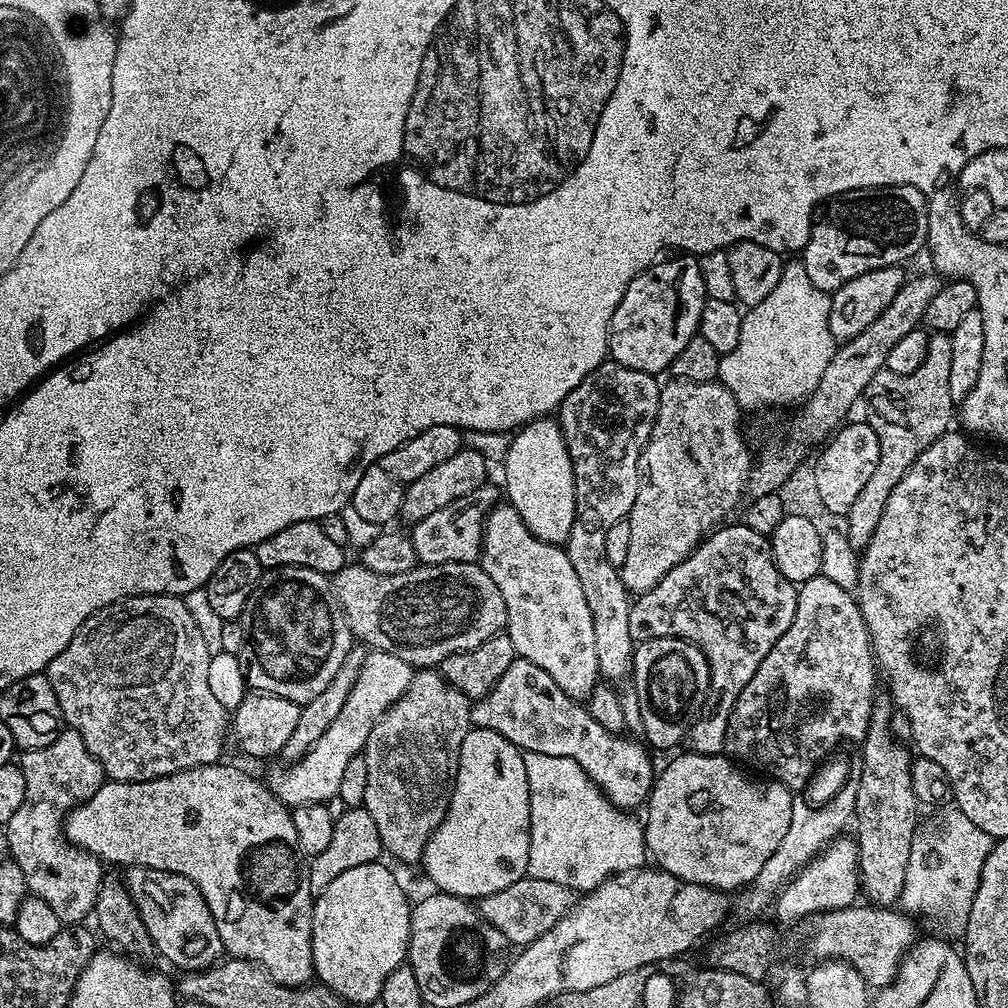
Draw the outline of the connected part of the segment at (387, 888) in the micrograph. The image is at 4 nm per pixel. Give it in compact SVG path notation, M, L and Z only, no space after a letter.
M384 862L367 864L366 866L353 866L351 870L346 870L326 886L314 900L312 905L312 971L315 979L321 984L330 986L334 994L338 994L349 1005L352 1004L373 1004L375 1005L382 994L382 986L386 986L386 978L394 974L394 970L399 964L405 963L408 955L408 939L410 938L410 914L412 913L412 904L408 896L404 893L404 888L400 885L400 880L384 865Z

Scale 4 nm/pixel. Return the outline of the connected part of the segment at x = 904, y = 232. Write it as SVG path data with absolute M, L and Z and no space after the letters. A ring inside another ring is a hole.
M914 186L863 188L834 196L823 205L818 219L810 230L810 238L802 249L802 261L814 286L831 294L846 282L850 282L850 278L858 278L858 274L903 265L905 263L903 260L910 259L919 248L921 251L927 242L928 199L918 189Z

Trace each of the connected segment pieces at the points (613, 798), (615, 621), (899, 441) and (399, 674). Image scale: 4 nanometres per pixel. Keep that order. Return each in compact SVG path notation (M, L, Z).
M517 659L498 678L494 690L490 690L480 700L471 705L472 724L478 728L489 728L502 738L524 752L537 752L538 754L554 754L558 758L570 758L576 760L582 770L594 783L599 786L601 792L615 808L625 810L636 810L643 805L652 792L652 781L654 779L654 768L652 772L652 760L648 757L649 749L639 739L629 738L624 734L617 734L610 730L602 730L594 718L590 718L587 707L581 701L572 700L560 689L558 682L542 670L542 666L534 666L534 662Z
M608 358L598 365L591 374L582 378L570 394L566 394L558 409L558 423L566 450L570 454L570 462L574 470L574 486L576 487L576 513L574 526L570 526L570 534L566 551L574 570L578 573L578 583L590 606L590 618L594 618L594 646L598 653L598 670L601 677L608 682L627 681L632 674L632 653L634 641L630 634L630 596L624 590L620 570L606 558L606 534L613 528L614 522L625 519L629 506L634 502L640 485L640 455L644 443L650 438L650 430L656 421L660 405L661 381L651 372L630 370L630 366L622 366L617 360Z
M946 332L929 335L926 359L922 366L914 370L914 374L894 374L882 371L874 374L866 386L863 399L868 400L868 416L866 422L878 434L878 466L874 466L874 474L862 486L858 498L854 498L854 506L850 506L846 517L846 535L850 546L863 550L874 538L874 529L878 526L878 518L882 518L882 510L886 510L886 501L894 486L902 482L906 470L914 466L918 454L926 450L944 432L949 431L951 420L954 420L954 401L950 398L950 365L954 342Z
M369 651L364 658L358 678L350 690L338 718L326 729L326 734L312 744L311 750L301 760L293 760L288 768L272 768L266 775L268 789L282 801L295 806L297 804L327 804L328 800L339 796L342 786L342 773L350 758L361 755L370 738L370 730L406 694L410 686L414 669L411 664L402 662L402 658L394 658L394 654Z

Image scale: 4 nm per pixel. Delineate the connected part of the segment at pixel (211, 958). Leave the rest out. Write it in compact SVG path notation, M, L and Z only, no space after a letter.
M129 867L127 872L128 893L157 953L161 952L181 973L211 968L225 955L222 938L218 938L218 926L214 926L214 914L210 914L206 898L202 898L190 878L153 868Z

